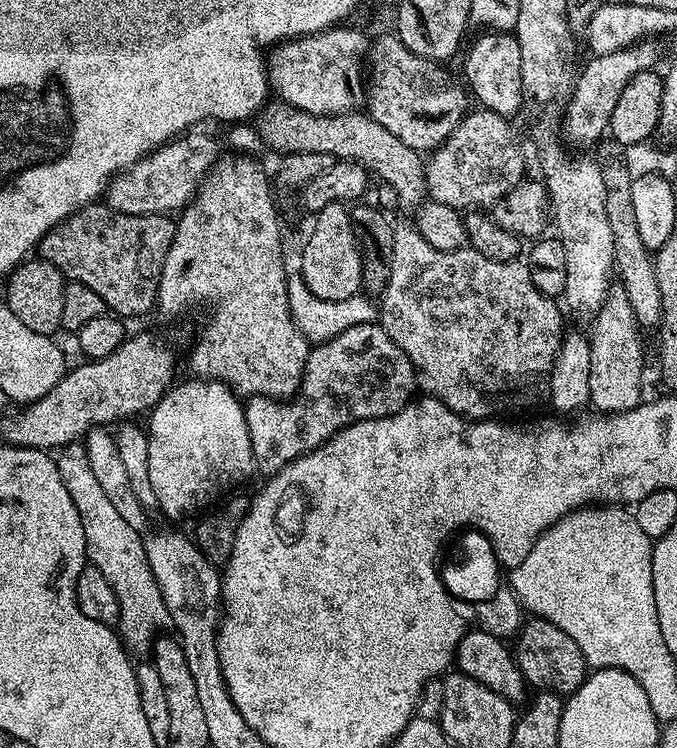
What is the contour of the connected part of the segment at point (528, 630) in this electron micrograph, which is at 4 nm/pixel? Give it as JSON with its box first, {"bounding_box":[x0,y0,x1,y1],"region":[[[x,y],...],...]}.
{"bounding_box":[514,618,586,694],"region":[[[539,618],[529,619],[515,637],[514,655],[516,665],[522,670],[525,681],[531,687],[533,684],[533,689],[571,694],[578,690],[578,686],[582,686],[586,675],[582,650],[578,650],[578,642],[574,642],[570,634],[558,630],[554,622]]]}

